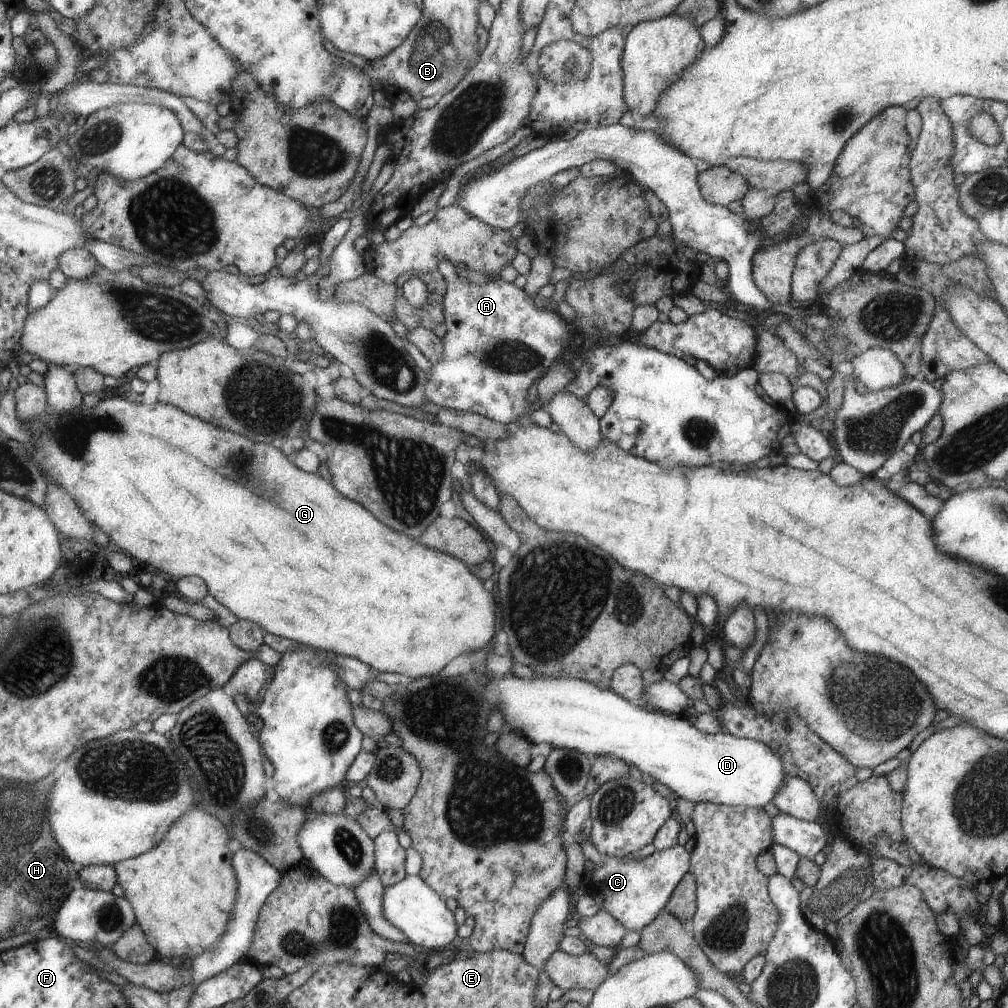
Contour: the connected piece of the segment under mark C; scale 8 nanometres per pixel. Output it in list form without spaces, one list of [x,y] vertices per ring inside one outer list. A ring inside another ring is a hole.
[[[589,840],[580,844],[585,860],[591,860],[595,865],[593,872],[587,873],[586,879],[595,892],[600,907],[618,919],[627,931],[640,931],[665,908],[670,900],[675,885],[682,880],[690,868],[690,853],[681,845],[675,845],[667,850],[653,851],[644,859],[634,859],[623,862],[623,858],[610,857],[601,854]]]

